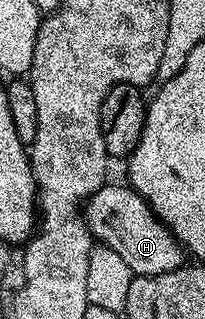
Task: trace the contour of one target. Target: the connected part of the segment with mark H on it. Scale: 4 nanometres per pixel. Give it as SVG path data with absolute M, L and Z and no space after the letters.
M103 185L91 199L84 204L84 218L90 234L101 246L120 253L120 257L135 275L159 275L175 271L183 266L184 248L178 242L173 231L167 229L155 215L146 198L138 194L133 187L110 187Z

